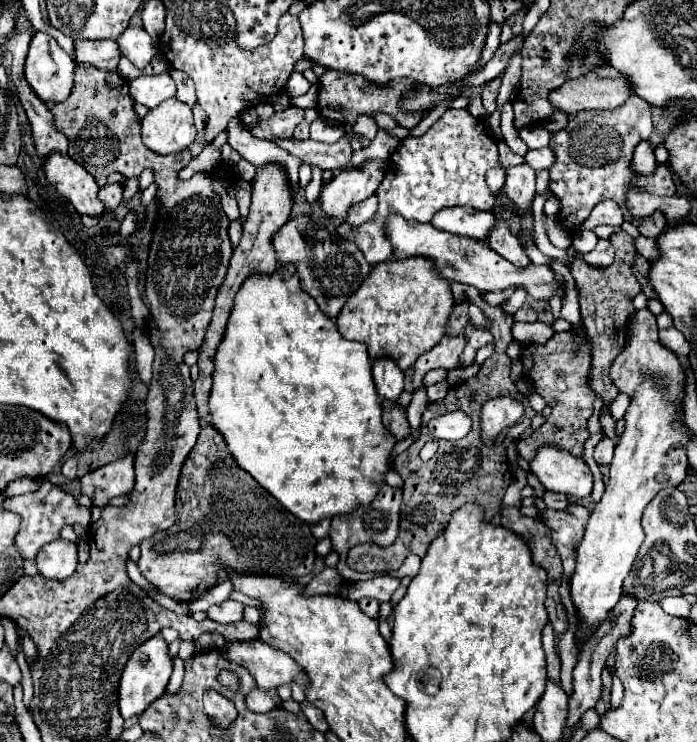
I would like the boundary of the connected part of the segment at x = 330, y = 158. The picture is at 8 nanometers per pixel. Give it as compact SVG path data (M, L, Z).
M343 137L341 141L327 145L327 143L317 143L317 141L295 141L295 139L285 139L279 147L289 151L293 157L303 159L307 165L319 167L319 169L329 169L329 171L345 171L353 167L353 149L349 141Z

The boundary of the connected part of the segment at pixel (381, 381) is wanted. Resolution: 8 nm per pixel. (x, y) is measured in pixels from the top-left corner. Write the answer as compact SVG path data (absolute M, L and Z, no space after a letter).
M383 357L373 361L373 379L381 399L397 401L403 391L403 371L397 367L395 359Z

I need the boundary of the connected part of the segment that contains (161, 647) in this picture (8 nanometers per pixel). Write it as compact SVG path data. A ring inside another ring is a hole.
M155 635L147 643L139 645L129 657L119 681L119 709L123 719L141 715L155 699L159 699L165 693L171 673L173 673L173 655L169 653L169 647L161 635Z

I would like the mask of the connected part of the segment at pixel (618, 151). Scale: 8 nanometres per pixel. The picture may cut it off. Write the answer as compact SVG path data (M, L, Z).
M631 95L621 107L611 109L611 111L581 111L581 113L575 113L575 115L569 117L569 123L567 123L565 129L553 133L551 147L555 151L557 163L549 169L549 175L551 175L549 189L561 203L561 209L559 209L557 215L559 215L559 223L565 229L569 229L573 233L579 231L581 225L585 223L585 219L589 217L589 213L593 211L593 207L599 201L613 199L613 201L617 201L617 205L621 209L625 209L623 185L637 185L637 187L641 187L641 189L645 189L647 193L653 193L653 195L673 195L677 191L667 163L659 163L659 169L655 169L649 175L641 175L641 173L635 173L631 169L633 151L635 151L639 141L649 139L651 129L653 127L651 127L651 107L649 107L649 103L639 99L637 95Z

